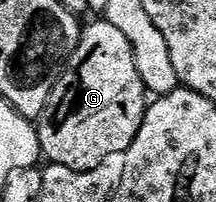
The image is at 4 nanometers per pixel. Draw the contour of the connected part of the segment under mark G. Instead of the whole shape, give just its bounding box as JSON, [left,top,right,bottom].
[36,20,148,172]

